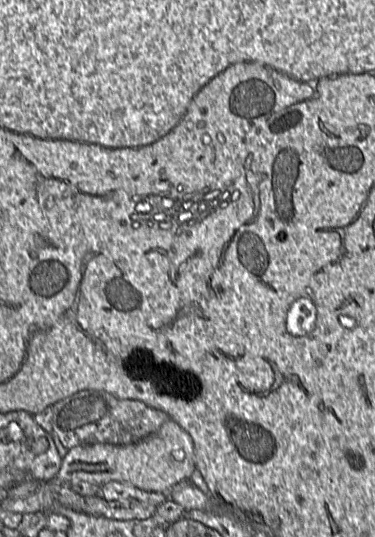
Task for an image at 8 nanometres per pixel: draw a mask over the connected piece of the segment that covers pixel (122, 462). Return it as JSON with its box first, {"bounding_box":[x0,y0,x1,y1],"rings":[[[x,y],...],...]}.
{"bounding_box":[56,419,195,493],"rings":[[[168,419],[156,432],[133,444],[75,446],[63,457],[56,477],[69,484],[86,481],[103,485],[108,481],[120,481],[145,491],[169,493],[175,484],[189,480],[195,468],[191,436],[176,421]]]}

